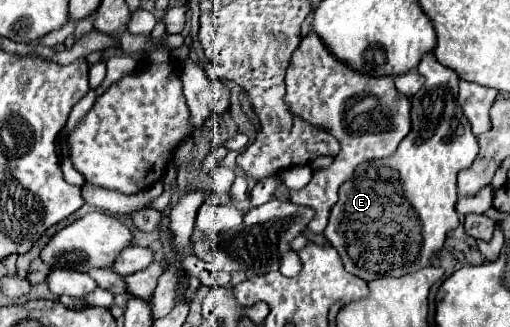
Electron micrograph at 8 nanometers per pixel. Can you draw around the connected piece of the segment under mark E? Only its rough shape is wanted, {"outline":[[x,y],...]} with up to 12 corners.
{"outline":[[417,70],[411,132],[339,188],[323,236],[363,280],[433,262],[479,152],[459,76]]}

